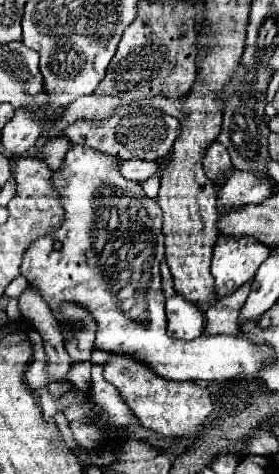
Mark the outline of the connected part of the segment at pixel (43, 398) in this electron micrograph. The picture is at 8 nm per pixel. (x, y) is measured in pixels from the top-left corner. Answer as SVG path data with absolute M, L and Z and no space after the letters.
M38 388L36 394L38 394L38 398L40 398L40 404L42 404L42 412L44 412L44 416L46 416L46 418L52 418L52 416L58 412L58 408L56 408L54 400L50 398L48 390L46 390L46 388Z

